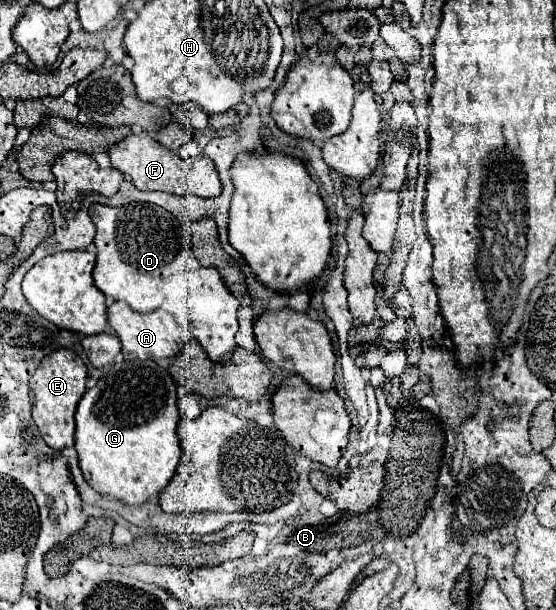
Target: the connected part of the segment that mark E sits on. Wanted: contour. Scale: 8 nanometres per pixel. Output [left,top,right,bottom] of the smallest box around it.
[29,349,87,451]

